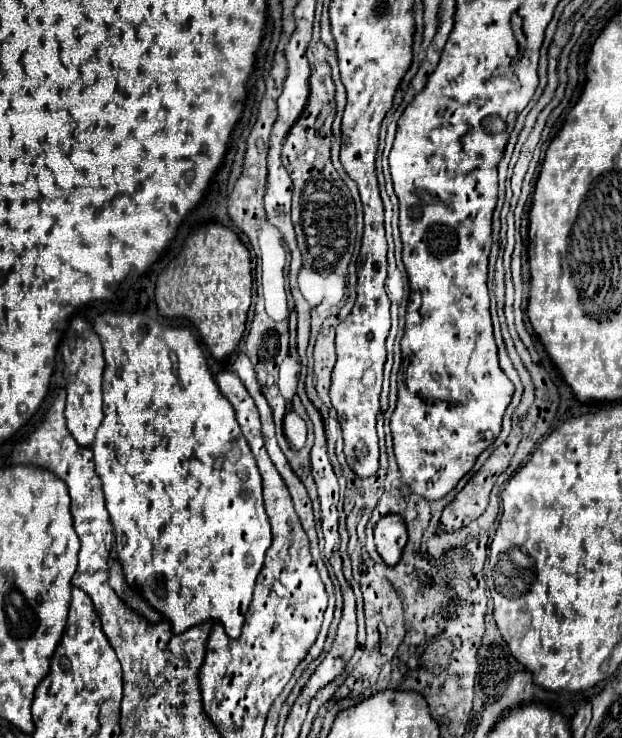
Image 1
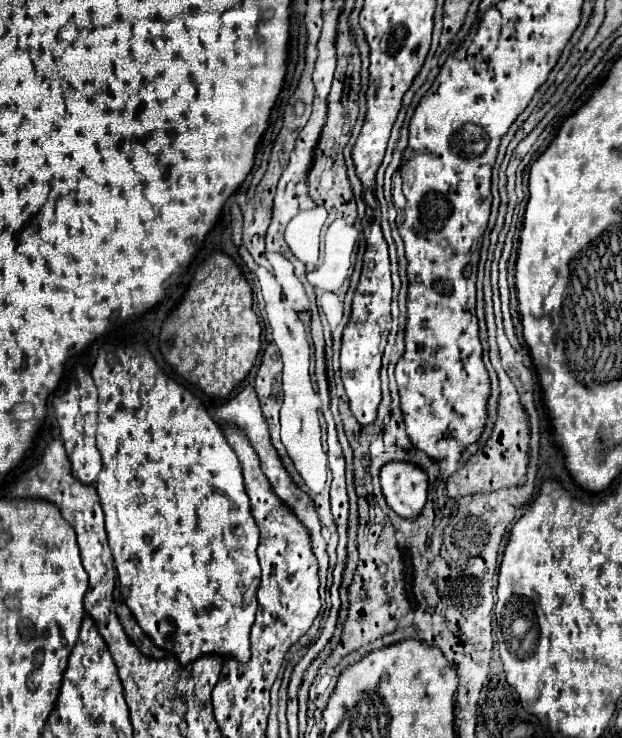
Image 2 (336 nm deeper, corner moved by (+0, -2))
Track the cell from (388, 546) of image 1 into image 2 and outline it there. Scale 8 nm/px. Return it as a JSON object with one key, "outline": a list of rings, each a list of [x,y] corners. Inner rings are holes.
{"outline":[[[402,460],[386,462],[380,468],[380,484],[390,508],[402,518],[416,518],[428,496],[428,476],[426,472]]]}

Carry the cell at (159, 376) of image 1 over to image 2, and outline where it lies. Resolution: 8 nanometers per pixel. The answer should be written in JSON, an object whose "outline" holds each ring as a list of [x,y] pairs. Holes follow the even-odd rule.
{"outline":[[[126,346],[126,348],[102,348],[98,354],[98,360],[92,368],[92,378],[98,388],[98,450],[102,454],[102,472],[98,474],[96,482],[96,492],[100,496],[100,504],[104,510],[104,520],[106,520],[106,534],[108,534],[108,546],[112,550],[114,562],[116,562],[116,572],[120,580],[120,590],[126,606],[132,610],[136,622],[148,634],[148,638],[166,654],[176,656],[180,666],[192,664],[196,658],[204,654],[216,654],[220,658],[236,658],[238,662],[248,662],[250,658],[250,628],[254,624],[256,616],[256,596],[252,596],[250,602],[244,602],[246,592],[254,586],[256,580],[260,580],[260,564],[256,556],[258,548],[258,526],[250,514],[250,498],[244,488],[244,476],[240,462],[230,448],[230,444],[224,438],[224,432],[220,426],[210,418],[210,414],[204,410],[202,402],[188,392],[186,388],[168,378],[158,364],[154,362],[152,354],[144,346]]]}

